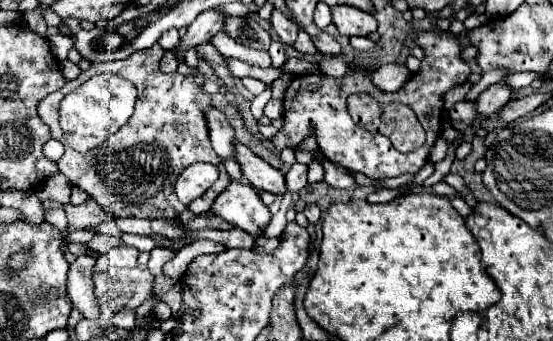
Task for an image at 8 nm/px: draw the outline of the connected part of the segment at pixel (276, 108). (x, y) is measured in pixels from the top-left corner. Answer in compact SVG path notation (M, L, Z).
M269 99L269 103L265 105L265 109L263 109L263 113L265 113L265 117L269 117L271 121L273 119L279 119L281 115L283 115L283 101L281 99Z

